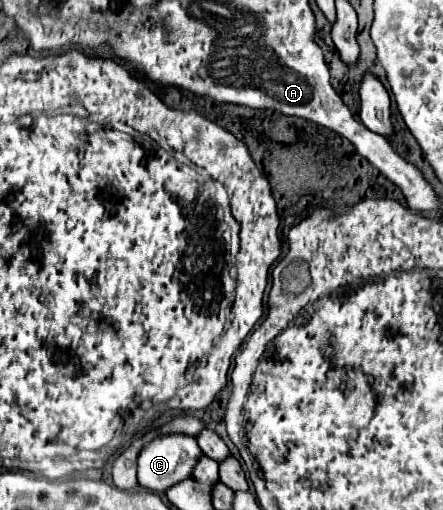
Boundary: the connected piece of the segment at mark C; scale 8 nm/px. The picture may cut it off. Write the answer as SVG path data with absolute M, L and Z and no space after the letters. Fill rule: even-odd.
M170 433L170 435L160 435L146 443L138 455L138 483L150 491L166 491L174 483L186 479L186 475L192 473L198 457L202 455L196 439L192 435L182 435L182 433Z

